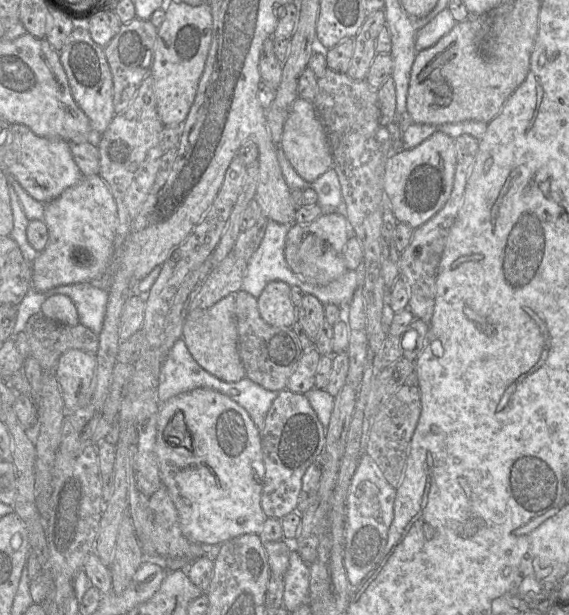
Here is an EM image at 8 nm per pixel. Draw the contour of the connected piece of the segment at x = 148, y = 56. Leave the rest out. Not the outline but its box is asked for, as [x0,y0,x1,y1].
[104,18,157,113]

